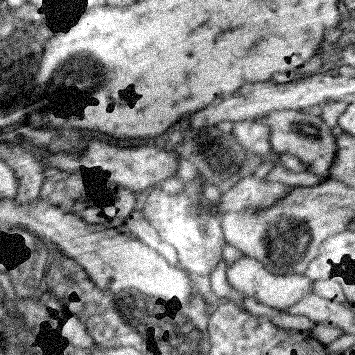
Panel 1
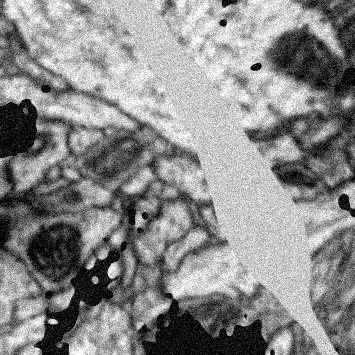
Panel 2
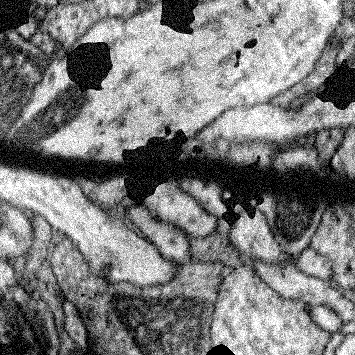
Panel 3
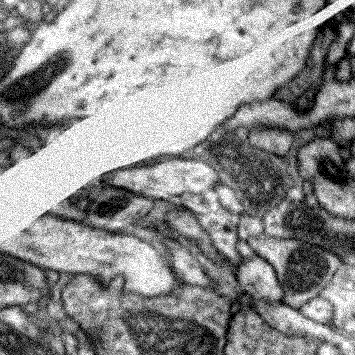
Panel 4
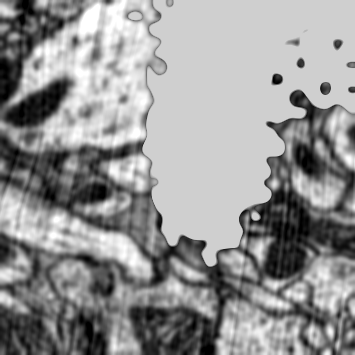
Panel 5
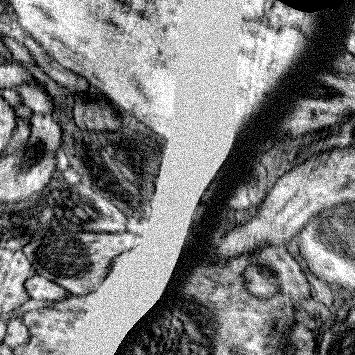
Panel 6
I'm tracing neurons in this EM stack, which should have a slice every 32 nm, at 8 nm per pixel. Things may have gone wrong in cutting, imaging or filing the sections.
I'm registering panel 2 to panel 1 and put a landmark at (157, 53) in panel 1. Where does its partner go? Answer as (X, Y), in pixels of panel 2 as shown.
(206, 50)

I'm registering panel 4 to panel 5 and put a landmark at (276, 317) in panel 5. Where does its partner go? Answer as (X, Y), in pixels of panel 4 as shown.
(293, 337)

